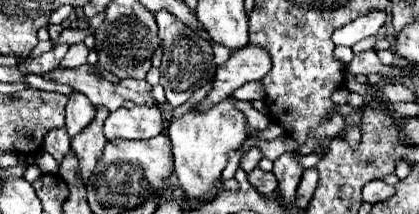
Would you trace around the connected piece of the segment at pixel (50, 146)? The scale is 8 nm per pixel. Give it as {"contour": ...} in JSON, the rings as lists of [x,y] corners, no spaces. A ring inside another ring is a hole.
{"contour":[[[53,128],[51,134],[47,132],[47,136],[43,140],[43,150],[49,152],[57,162],[63,160],[63,154],[67,154],[69,146],[71,146],[71,138],[65,128]]]}

